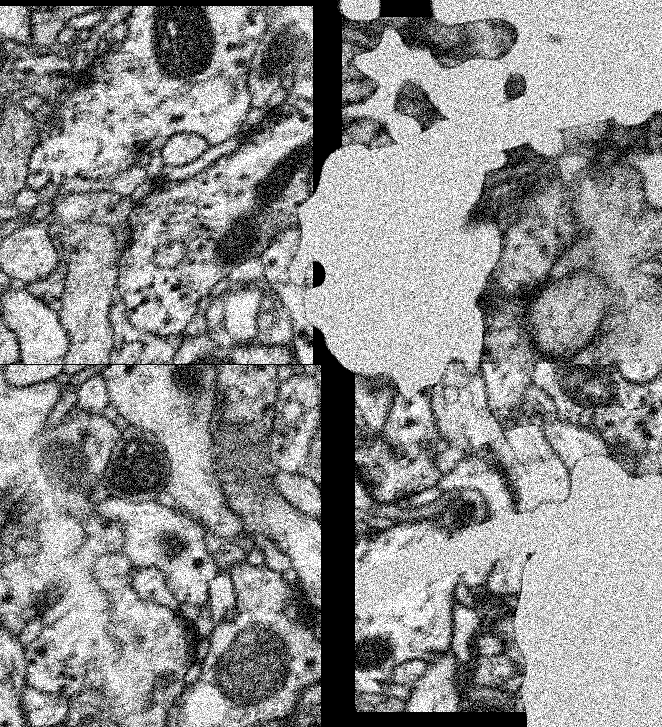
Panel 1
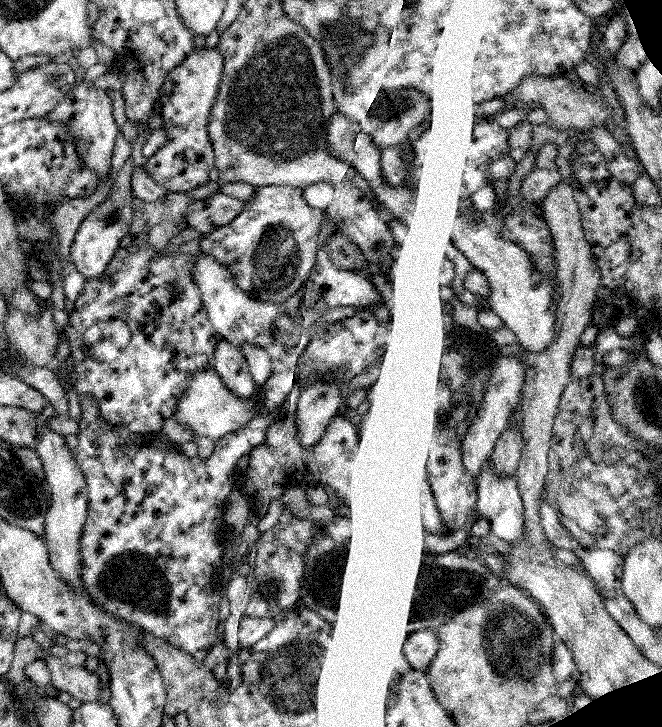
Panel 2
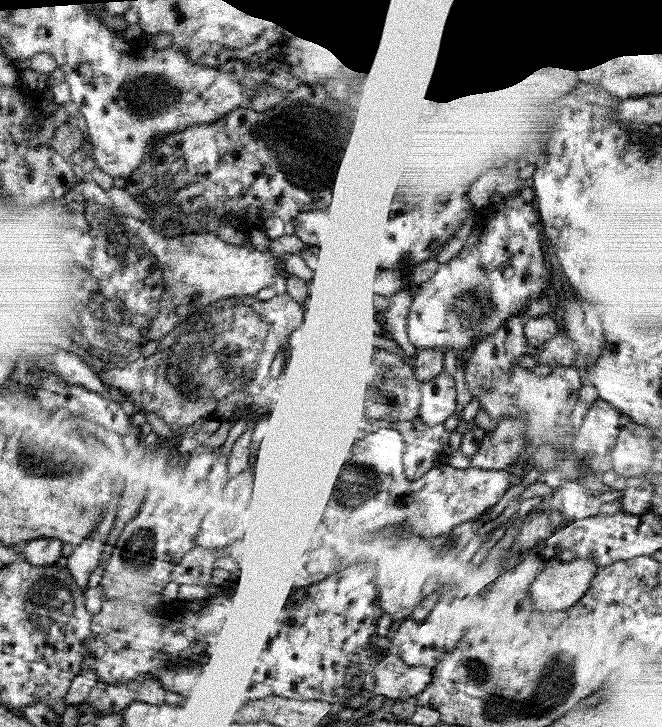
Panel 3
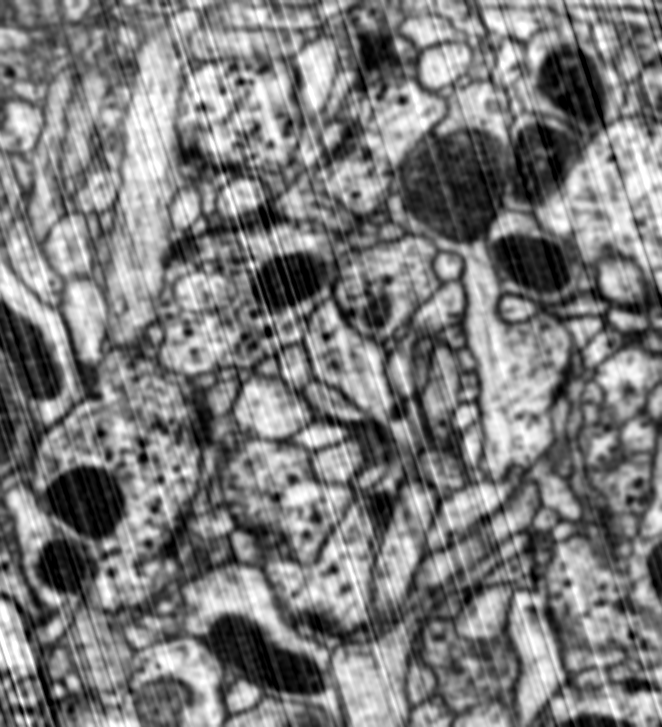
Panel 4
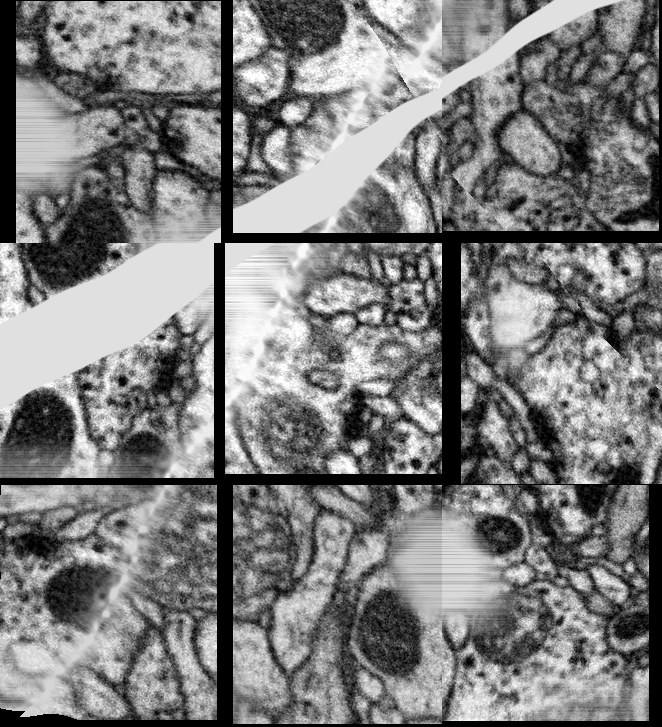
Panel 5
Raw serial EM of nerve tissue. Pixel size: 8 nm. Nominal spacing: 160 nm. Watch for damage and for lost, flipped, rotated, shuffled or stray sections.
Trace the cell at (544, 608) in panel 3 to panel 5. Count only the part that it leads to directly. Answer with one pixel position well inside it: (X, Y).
(522, 137)

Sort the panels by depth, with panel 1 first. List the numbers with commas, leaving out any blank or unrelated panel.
1, 4, 2, 5, 3

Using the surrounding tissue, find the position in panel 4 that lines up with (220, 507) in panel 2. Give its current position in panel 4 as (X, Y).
(202, 489)

